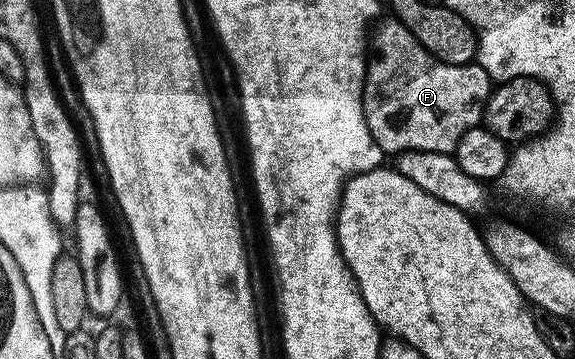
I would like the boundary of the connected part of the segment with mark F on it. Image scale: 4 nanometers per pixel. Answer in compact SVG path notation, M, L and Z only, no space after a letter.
M394 17L387 18L381 18L375 24L377 27L372 35L372 48L370 45L366 51L364 116L372 134L372 142L378 144L384 153L433 151L452 155L462 133L481 126L484 107L494 90L494 81L488 76L486 69L480 67L479 62L450 65L438 61L430 52L422 49L422 45L418 45L414 33L410 33L406 25L402 25Z

